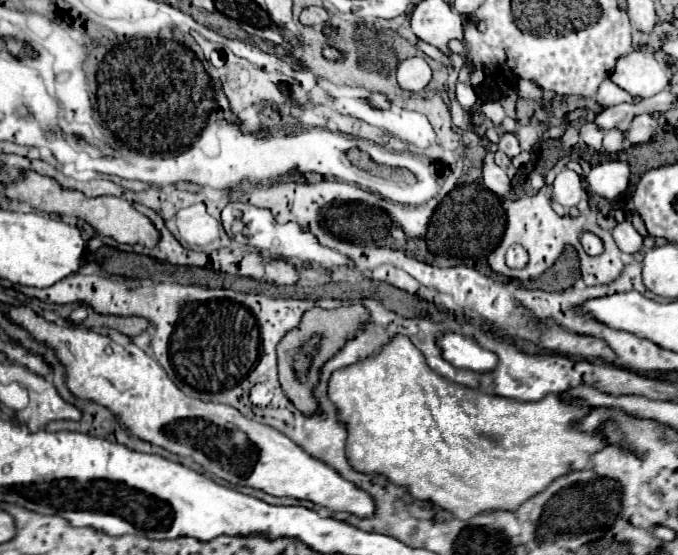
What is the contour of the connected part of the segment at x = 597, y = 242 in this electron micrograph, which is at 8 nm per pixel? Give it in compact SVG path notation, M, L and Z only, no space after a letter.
M581 232L581 234L579 234L579 240L581 240L583 250L585 250L589 256L599 256L599 254L603 252L603 242L601 242L601 238L597 238L593 232Z

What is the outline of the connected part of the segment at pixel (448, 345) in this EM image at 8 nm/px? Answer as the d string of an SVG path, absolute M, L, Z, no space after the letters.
M445 334L439 338L439 348L443 350L443 358L449 360L453 366L457 368L467 368L467 370L475 370L475 372L491 372L497 366L497 356L489 350L483 350L475 340L467 340L461 334Z

